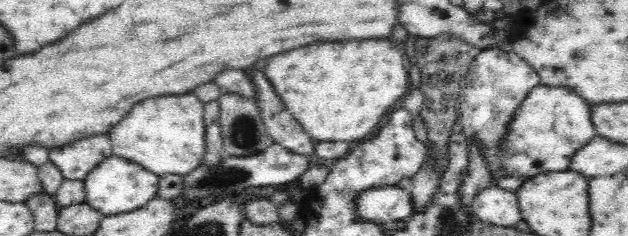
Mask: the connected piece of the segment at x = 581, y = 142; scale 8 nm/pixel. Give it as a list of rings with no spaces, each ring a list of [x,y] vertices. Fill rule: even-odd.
[[[537,85],[527,92],[499,146],[499,162],[504,177],[529,178],[541,172],[567,170],[571,156],[582,149],[594,136],[589,104],[569,88]]]

